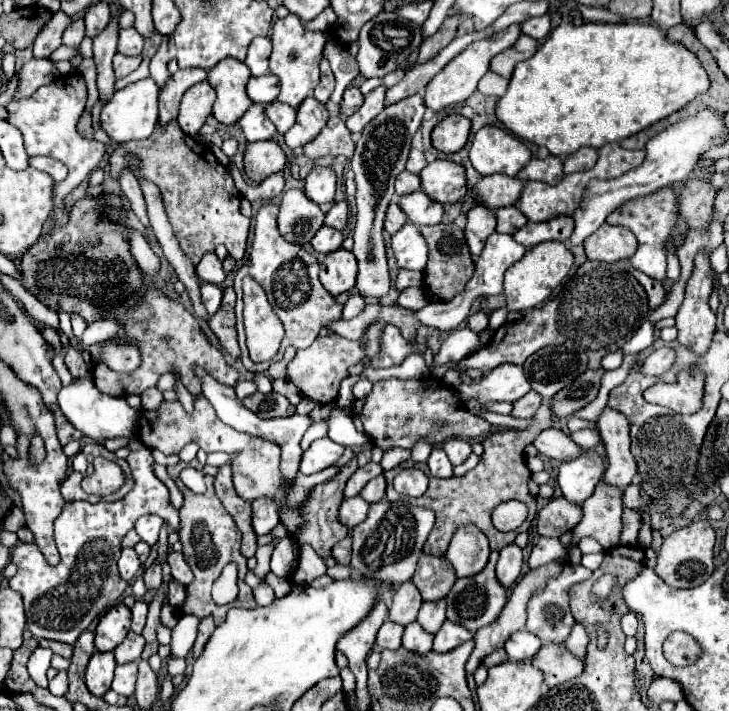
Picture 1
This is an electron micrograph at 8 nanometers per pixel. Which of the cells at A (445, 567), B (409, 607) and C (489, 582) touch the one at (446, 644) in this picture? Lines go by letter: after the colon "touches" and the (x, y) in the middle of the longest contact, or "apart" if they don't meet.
A: apart
B: apart
C: touches (460, 625)

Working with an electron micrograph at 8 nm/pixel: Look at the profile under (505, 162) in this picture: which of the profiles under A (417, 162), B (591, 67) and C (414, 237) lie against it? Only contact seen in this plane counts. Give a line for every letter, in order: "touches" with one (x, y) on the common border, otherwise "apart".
A: apart
B: touches (512, 133)
C: apart

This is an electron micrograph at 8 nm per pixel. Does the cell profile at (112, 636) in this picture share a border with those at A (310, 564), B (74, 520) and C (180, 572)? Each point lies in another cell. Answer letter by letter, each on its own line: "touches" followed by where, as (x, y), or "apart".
A: apart
B: touches (110, 607)
C: apart

